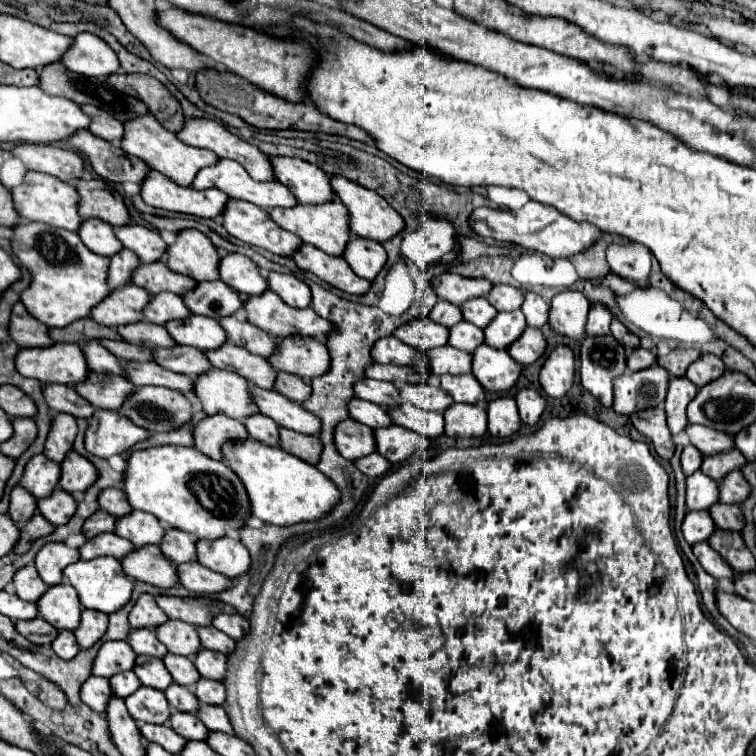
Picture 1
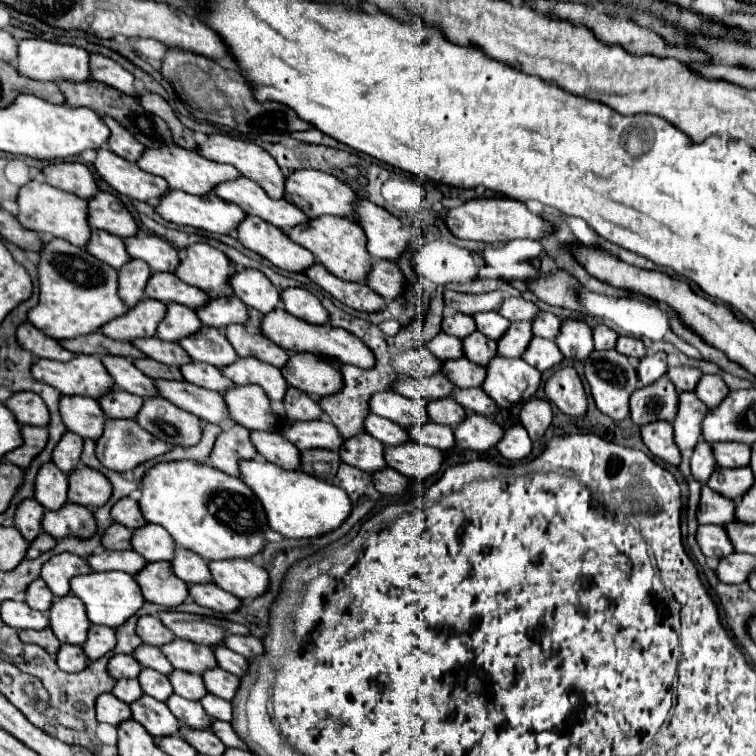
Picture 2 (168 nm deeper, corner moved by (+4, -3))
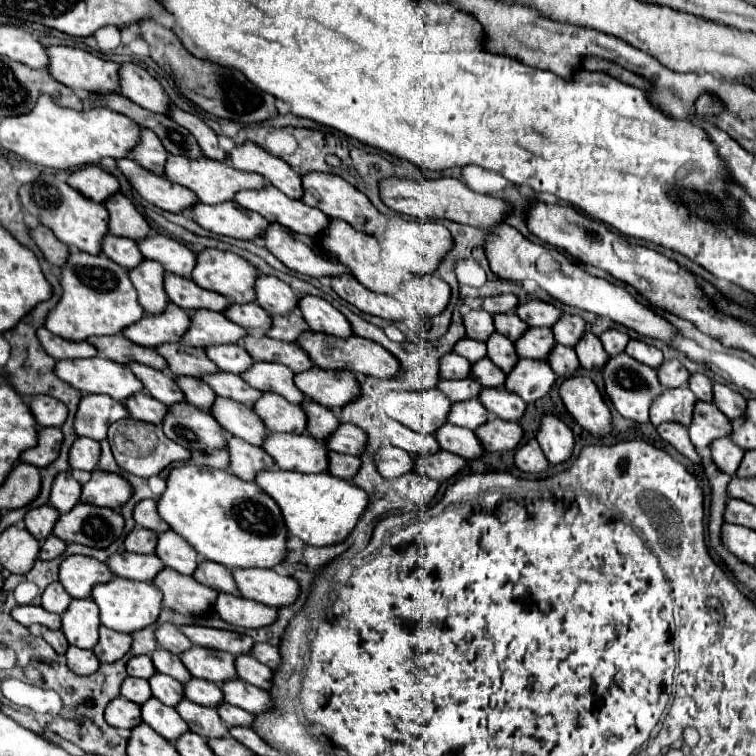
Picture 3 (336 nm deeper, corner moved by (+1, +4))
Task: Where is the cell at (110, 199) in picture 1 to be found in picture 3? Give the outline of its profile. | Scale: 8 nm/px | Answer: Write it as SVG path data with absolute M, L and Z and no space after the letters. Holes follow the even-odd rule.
M121 193L113 195L105 203L109 211L109 233L115 237L127 237L133 241L143 241L149 237L151 227L145 217L135 209L135 205Z

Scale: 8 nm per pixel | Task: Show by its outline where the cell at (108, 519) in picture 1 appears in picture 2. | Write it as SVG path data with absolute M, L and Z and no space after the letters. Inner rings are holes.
M114 522L106 528L106 532L102 534L102 546L108 548L108 550L128 550L130 548L130 536L132 536L132 530L130 528L124 528L122 524Z

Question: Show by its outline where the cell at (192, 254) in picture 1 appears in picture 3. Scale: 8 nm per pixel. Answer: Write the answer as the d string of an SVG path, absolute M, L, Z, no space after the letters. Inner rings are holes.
M203 249L193 269L193 281L203 289L221 293L233 303L255 301L255 279L259 271L243 257L217 249Z

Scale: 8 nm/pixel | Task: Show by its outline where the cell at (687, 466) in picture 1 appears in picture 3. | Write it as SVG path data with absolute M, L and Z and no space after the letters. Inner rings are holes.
M715 441L715 445L711 445L713 461L719 463L719 467L725 469L725 473L729 475L733 475L739 469L743 455L745 455L745 449L741 449L733 441Z

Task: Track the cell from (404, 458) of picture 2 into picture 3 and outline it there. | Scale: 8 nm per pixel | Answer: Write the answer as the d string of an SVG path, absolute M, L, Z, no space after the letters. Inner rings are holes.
M441 449L427 459L415 457L415 465L417 465L419 473L425 473L427 477L443 483L443 481L449 481L451 477L455 477L457 473L461 473L467 467L467 459Z

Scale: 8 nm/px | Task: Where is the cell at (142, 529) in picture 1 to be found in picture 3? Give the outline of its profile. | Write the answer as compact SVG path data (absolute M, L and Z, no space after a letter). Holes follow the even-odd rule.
M175 531L159 533L157 557L161 557L167 567L175 569L181 575L193 575L201 563L199 553L195 553L195 549L191 549L191 545Z

